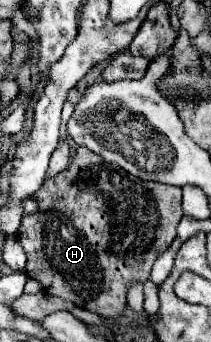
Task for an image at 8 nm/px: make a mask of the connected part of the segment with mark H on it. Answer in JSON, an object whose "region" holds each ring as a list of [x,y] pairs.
{"region":[[[84,146],[78,148],[70,168],[56,178],[46,178],[32,198],[38,202],[38,212],[24,214],[16,238],[26,250],[26,258],[34,260],[34,268],[40,268],[44,290],[102,316],[120,316],[124,312],[128,286],[150,276],[154,260],[170,246],[182,218],[182,190],[178,186],[132,178]]]}

